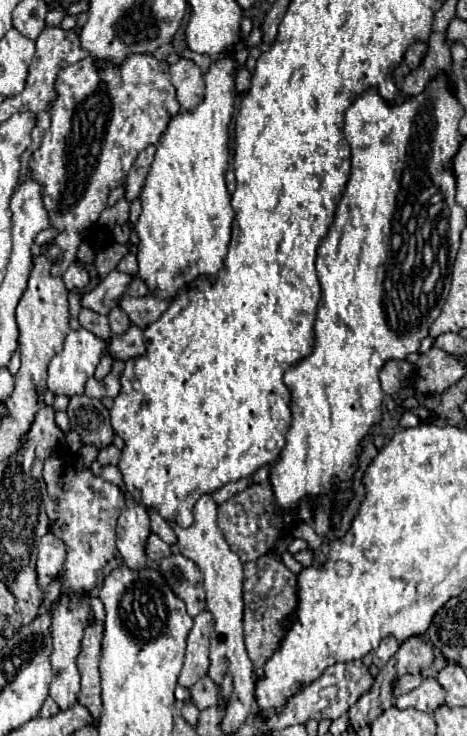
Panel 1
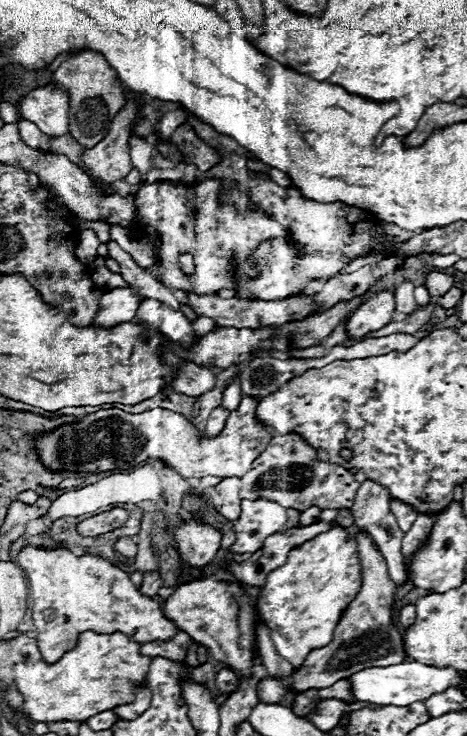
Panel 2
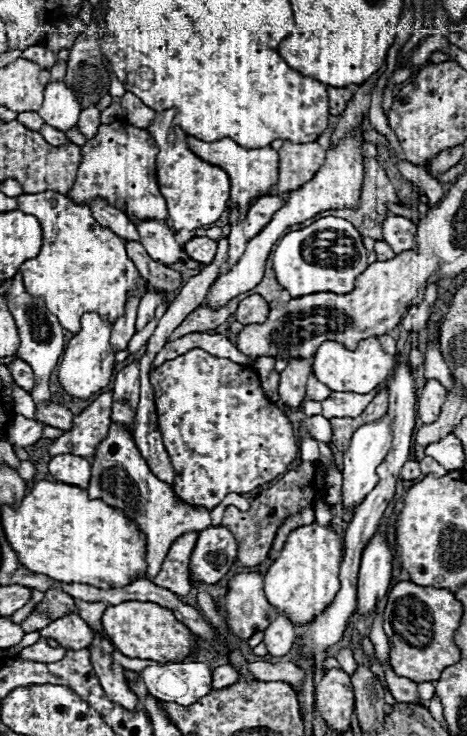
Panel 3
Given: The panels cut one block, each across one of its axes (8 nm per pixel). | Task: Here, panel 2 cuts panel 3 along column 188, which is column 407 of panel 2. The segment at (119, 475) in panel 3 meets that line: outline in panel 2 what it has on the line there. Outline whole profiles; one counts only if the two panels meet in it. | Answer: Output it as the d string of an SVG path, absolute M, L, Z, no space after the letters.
M392 500L390 502L390 512L396 516L396 522L398 522L402 532L408 532L410 526L414 524L416 516L418 516L418 512L412 506L408 506L408 504L400 502L400 500Z

